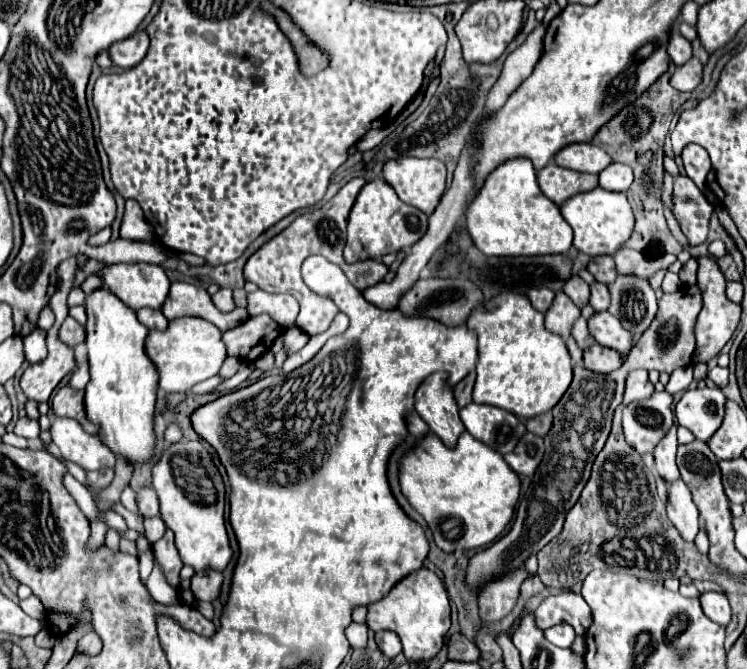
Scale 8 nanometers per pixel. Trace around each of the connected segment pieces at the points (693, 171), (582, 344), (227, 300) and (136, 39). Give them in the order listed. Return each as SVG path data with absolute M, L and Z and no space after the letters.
M689 144L689 146L683 148L681 158L683 158L683 166L685 166L687 176L701 190L705 190L705 178L707 178L707 172L711 170L711 162L709 162L707 150L705 148L699 148L697 144Z
M579 316L579 320L575 320L573 330L571 330L571 336L577 340L579 348L583 348L583 350L585 350L589 344L595 342L595 340L589 336L589 332L587 332L587 320L585 320L583 316Z
M219 288L219 292L213 294L213 304L215 304L221 312L231 312L231 310L235 308L231 290L229 290L229 288Z
M137 32L131 38L113 44L111 50L109 50L109 56L111 56L115 66L129 70L129 68L135 68L145 58L147 48L149 48L147 34L145 32Z

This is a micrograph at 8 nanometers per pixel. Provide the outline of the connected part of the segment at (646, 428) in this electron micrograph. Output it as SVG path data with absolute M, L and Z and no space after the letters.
M653 392L647 400L623 406L623 434L629 446L639 454L653 452L657 442L673 426L671 414L673 396L663 392Z

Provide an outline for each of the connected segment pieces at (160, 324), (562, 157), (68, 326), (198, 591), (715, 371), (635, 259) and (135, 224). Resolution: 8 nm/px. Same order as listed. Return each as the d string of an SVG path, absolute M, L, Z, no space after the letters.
M141 308L137 310L137 318L143 326L147 328L157 328L157 330L165 330L167 328L167 318L163 316L161 310L151 310L151 308Z
M577 142L569 144L567 148L561 148L555 154L555 164L575 170L575 172L587 172L587 174L599 174L607 164L611 164L611 158L603 148L593 146L589 142Z
M71 316L65 318L65 322L61 324L61 330L59 330L59 338L61 342L65 342L67 346L77 346L85 340L85 328Z
M207 570L207 572L195 572L195 576L191 578L191 590L195 594L197 600L215 600L219 596L221 590L221 582L223 576L215 570Z
M721 366L711 368L707 376L709 376L709 380L713 380L715 386L719 386L719 388L727 386L727 382L729 382L729 370L727 370L727 368L721 368Z
M627 246L619 248L619 252L615 252L613 258L615 258L619 274L637 274L637 276L643 276L643 278L649 278L657 270L669 268L669 264L675 262L673 254L665 254L665 256L661 256L661 262L653 262L641 252L631 250Z
M125 202L125 216L121 222L121 238L149 242L147 240L149 234L151 234L151 228L145 222L143 210L137 208L137 202Z

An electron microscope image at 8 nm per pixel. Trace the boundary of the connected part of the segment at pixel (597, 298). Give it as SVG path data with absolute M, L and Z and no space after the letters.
M591 282L589 288L591 288L589 304L595 310L607 310L609 308L609 290L607 290L607 286L605 284L599 284L599 282Z

